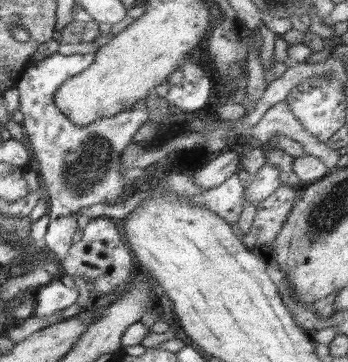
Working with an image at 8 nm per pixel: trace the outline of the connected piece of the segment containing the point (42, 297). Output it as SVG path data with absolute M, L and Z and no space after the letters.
M53 279L49 284L34 291L33 295L32 315L36 318L46 318L75 304L79 293L69 290L61 280Z

